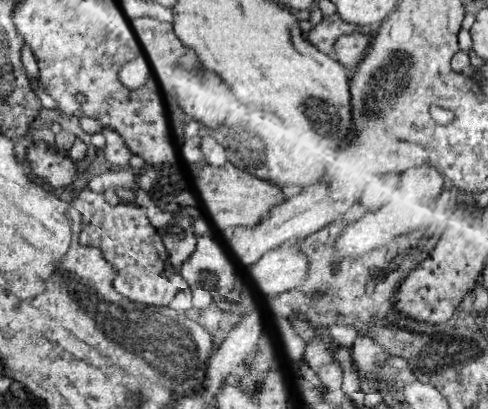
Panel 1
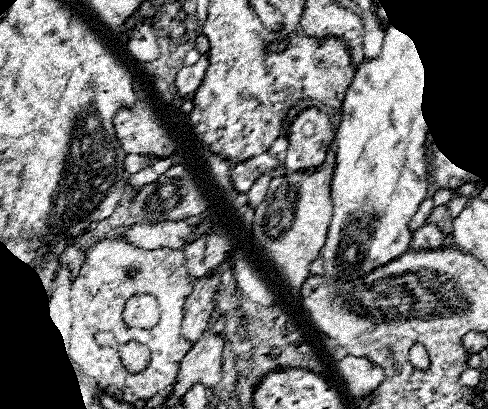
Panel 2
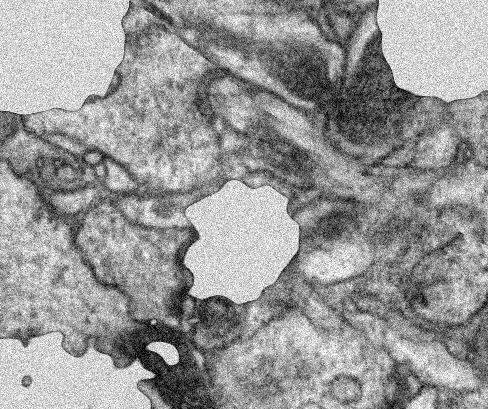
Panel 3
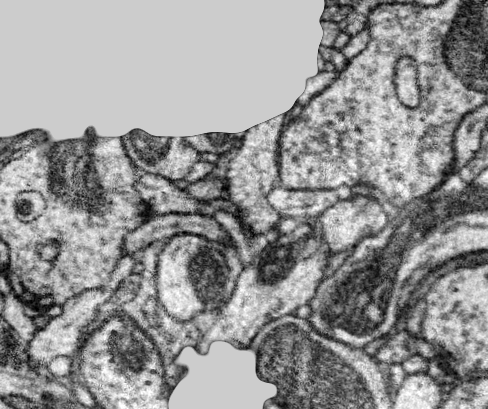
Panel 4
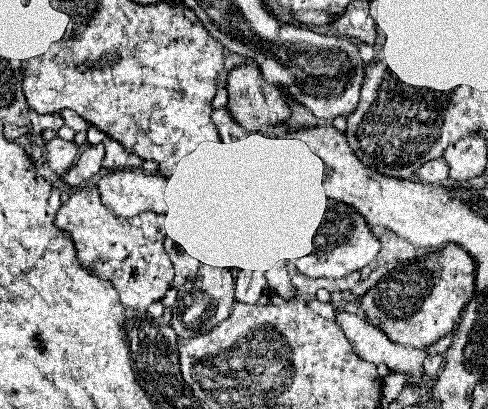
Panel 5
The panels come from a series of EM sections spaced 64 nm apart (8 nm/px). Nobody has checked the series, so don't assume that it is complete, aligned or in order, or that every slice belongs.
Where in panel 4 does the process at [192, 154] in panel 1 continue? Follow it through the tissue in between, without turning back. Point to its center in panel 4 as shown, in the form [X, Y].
[310, 204]

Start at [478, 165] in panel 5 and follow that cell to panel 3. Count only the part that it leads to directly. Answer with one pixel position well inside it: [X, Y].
[436, 149]

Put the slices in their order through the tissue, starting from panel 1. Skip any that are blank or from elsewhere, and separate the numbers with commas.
1, 2, 3, 4, 5

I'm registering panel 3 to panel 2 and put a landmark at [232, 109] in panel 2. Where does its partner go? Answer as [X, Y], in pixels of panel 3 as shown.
[163, 155]

